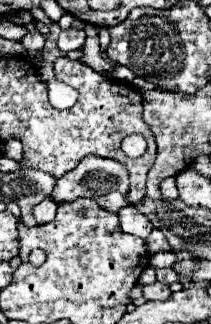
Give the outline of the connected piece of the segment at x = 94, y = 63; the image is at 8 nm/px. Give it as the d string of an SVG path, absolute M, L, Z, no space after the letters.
M87 24L85 28L87 32L87 42L83 46L83 56L81 56L81 62L83 64L89 64L93 70L101 72L101 74L111 74L113 72L113 64L107 62L103 56L101 56L101 50L99 50L99 36L97 36L97 28L93 24Z

